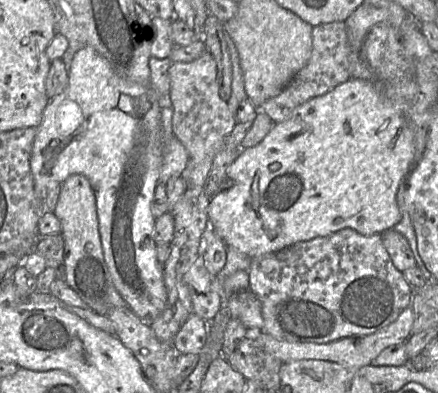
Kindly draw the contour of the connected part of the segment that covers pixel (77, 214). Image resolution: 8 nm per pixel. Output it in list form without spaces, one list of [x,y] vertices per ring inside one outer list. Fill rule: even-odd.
[[[70,175],[61,183],[59,198],[53,212],[62,227],[65,282],[77,292],[88,309],[99,315],[108,316],[114,309],[127,306],[116,290],[104,260],[95,194],[84,175]]]

